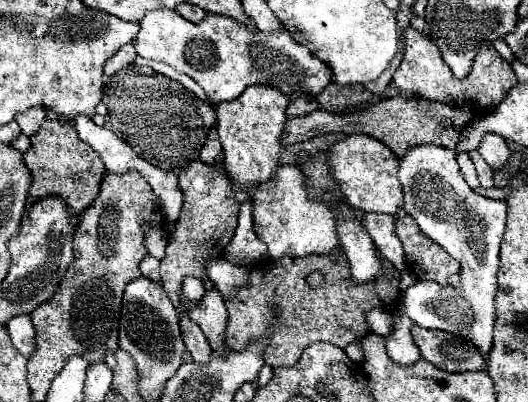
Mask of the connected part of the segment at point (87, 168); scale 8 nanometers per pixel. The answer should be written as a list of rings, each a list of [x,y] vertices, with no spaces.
[[[47,119],[31,137],[25,163],[33,175],[29,197],[41,199],[47,195],[61,195],[67,199],[67,205],[75,215],[83,213],[91,205],[91,199],[95,199],[95,193],[99,193],[99,181],[103,181],[105,175],[99,155],[77,137],[77,131],[71,123],[61,123],[59,119]]]

